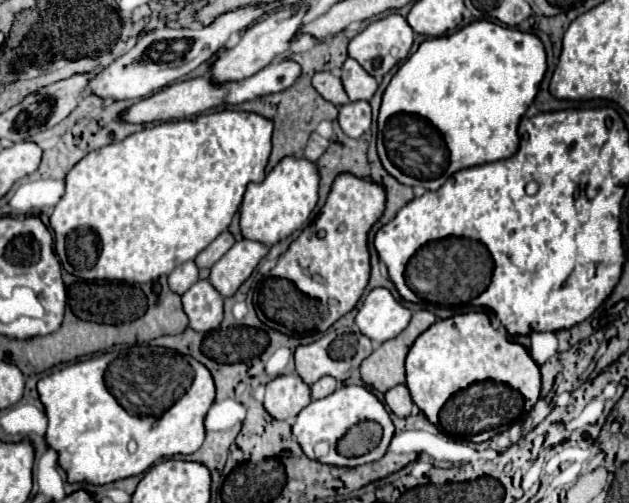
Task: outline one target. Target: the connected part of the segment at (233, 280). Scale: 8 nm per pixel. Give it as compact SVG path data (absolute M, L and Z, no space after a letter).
M236 241L226 253L226 257L214 263L210 271L210 283L216 287L220 295L232 297L238 291L238 287L250 277L250 273L256 269L256 265L268 253L268 249L268 245L262 245L258 241Z

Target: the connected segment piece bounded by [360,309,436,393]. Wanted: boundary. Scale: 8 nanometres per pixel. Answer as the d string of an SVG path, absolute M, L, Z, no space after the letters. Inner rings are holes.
M426 309L416 311L410 319L410 325L398 337L382 343L376 351L370 353L370 357L366 357L362 361L362 365L360 365L362 381L382 393L404 383L406 381L404 359L408 355L408 349L414 343L414 339L422 331L426 331L434 321L436 321L434 313L430 313Z

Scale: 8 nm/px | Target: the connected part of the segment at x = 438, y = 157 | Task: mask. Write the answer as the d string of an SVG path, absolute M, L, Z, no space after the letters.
M474 21L460 31L426 39L390 79L378 115L377 152L384 169L404 185L440 189L460 169L508 159L518 151L518 123L536 97L546 73L542 41L532 33L502 27L492 21Z

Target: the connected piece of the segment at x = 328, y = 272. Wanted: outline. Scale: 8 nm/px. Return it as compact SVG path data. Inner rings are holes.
M350 173L338 175L316 221L290 243L270 273L274 273L274 277L290 277L290 281L294 281L302 293L326 303L334 321L340 319L356 307L368 283L368 231L382 215L384 205L386 193L382 185L358 179ZM320 231L324 231L322 237Z

